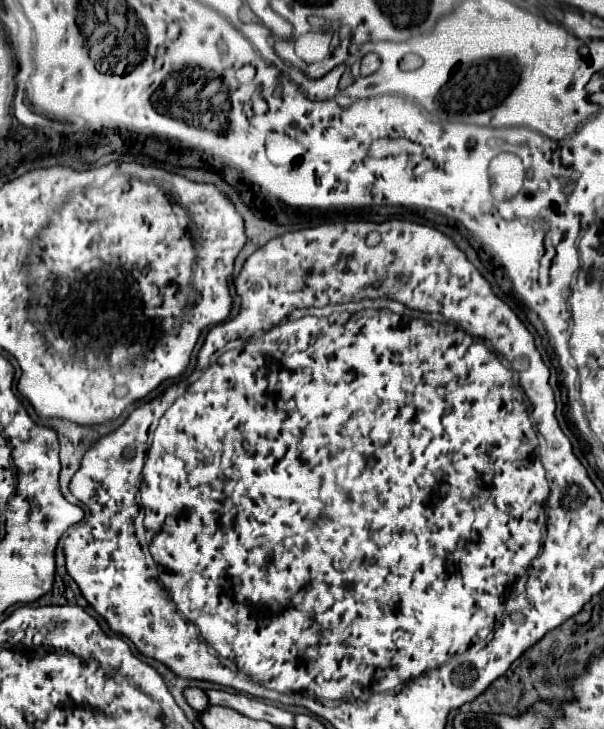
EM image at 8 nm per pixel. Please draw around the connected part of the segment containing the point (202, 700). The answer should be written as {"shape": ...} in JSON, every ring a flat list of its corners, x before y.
{"shape":[[186,687,186,689,184,689,184,697,186,697,188,705,190,705,192,709,196,709,196,711,202,711,202,709,208,707,208,699,206,699,206,695,204,695,202,689]]}

